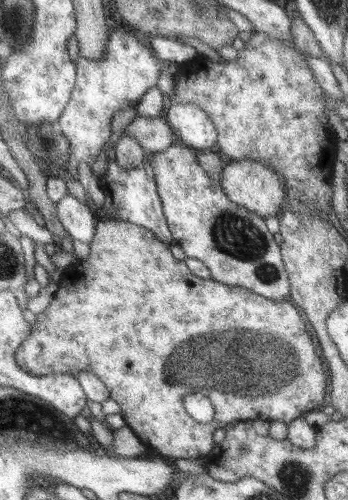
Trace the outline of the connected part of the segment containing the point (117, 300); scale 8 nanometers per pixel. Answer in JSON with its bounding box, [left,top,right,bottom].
[16,216,332,460]

